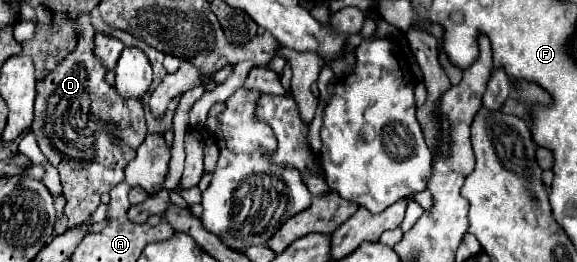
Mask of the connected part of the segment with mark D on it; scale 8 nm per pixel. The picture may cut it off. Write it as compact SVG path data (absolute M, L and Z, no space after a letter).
M89 16L77 24L77 50L69 54L57 68L41 82L37 82L37 96L35 96L35 116L31 124L31 132L37 138L37 144L41 152L47 156L47 160L59 170L63 196L67 198L65 214L69 218L69 228L85 222L101 204L101 194L109 192L113 186L117 186L123 180L123 168L125 164L135 156L135 150L145 140L147 126L145 126L145 112L141 100L121 100L117 92L113 92L113 86L105 82L105 70L101 64L97 64L97 58L93 56L93 26L89 22Z

